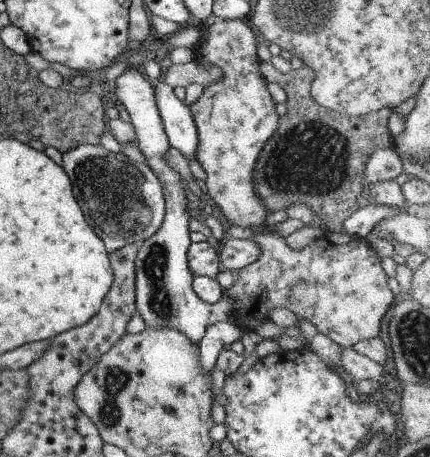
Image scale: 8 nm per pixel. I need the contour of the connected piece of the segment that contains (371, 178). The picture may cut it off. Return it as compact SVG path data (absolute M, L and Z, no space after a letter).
M390 147L373 150L365 164L364 183L389 181L403 172L397 152Z

